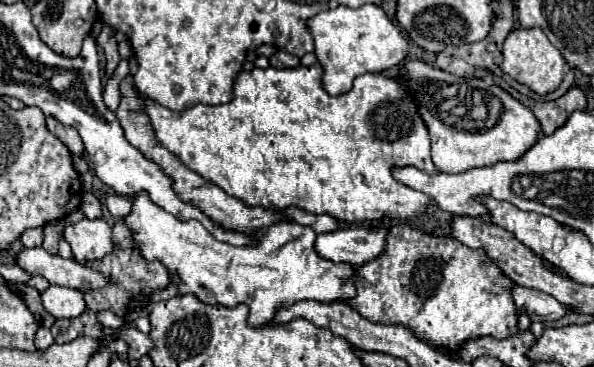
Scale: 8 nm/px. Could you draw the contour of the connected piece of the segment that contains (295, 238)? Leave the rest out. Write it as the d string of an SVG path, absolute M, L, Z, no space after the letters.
M140 192L136 200L132 200L132 212L122 222L130 228L134 248L142 256L146 260L160 260L168 268L170 280L174 280L180 294L194 294L206 304L222 304L230 308L236 304L246 304L250 308L250 324L254 328L270 326L280 308L292 306L298 300L316 300L320 304L330 304L356 298L356 268L352 264L336 264L332 260L320 258L316 252L316 232L310 226L282 220L280 224L272 224L272 228L260 228L260 232L248 234L256 240L254 246L232 246L218 242L198 220L184 222L164 212L164 208L152 204L152 200L144 196L144 192Z

